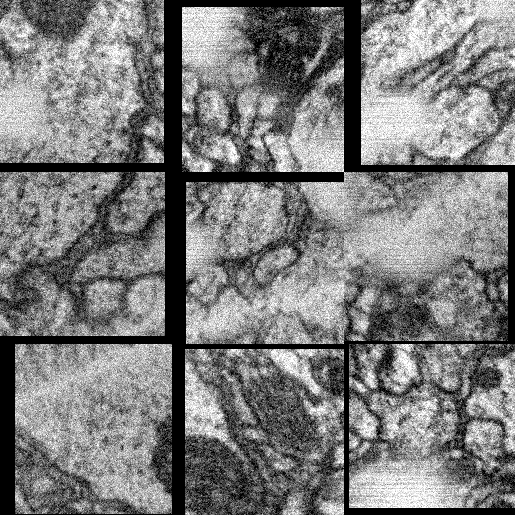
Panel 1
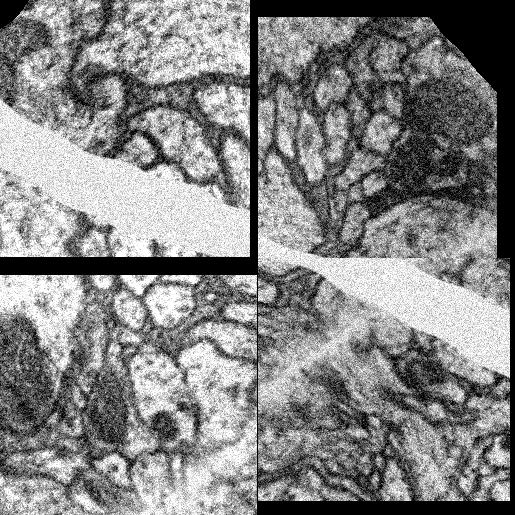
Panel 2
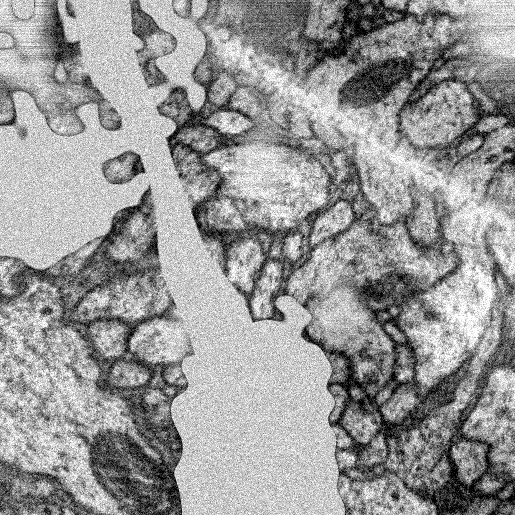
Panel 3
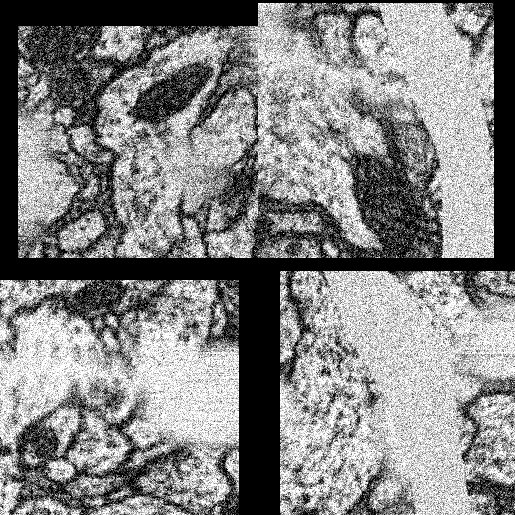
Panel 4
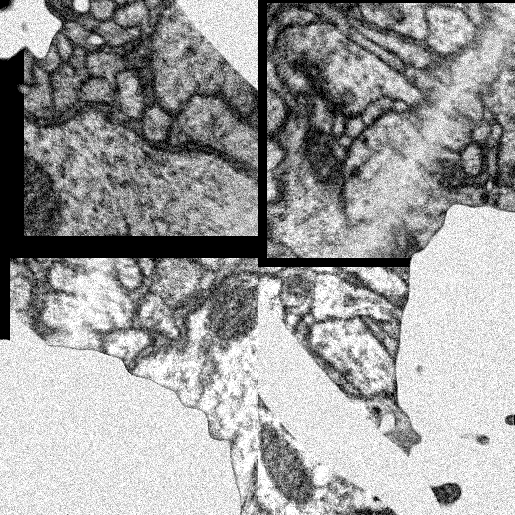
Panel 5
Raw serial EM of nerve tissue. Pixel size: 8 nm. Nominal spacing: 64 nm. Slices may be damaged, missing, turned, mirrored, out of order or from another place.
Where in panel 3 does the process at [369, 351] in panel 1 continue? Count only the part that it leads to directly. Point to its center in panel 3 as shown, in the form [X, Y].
[405, 362]

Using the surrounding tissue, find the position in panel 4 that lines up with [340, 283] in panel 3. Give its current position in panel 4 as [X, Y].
[53, 287]

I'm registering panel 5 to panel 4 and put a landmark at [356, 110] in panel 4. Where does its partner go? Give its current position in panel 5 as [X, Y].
[184, 336]

